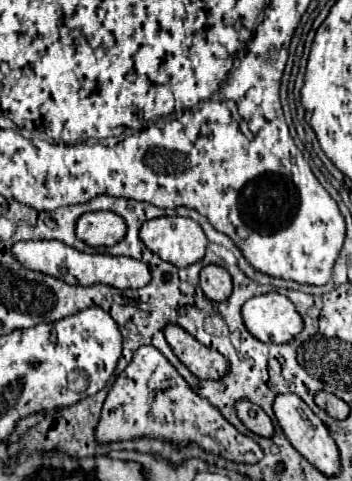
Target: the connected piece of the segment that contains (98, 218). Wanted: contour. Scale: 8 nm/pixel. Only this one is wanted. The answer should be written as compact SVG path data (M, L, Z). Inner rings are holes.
M108 211L84 213L76 223L76 235L90 247L110 247L124 239L126 223L120 215Z

